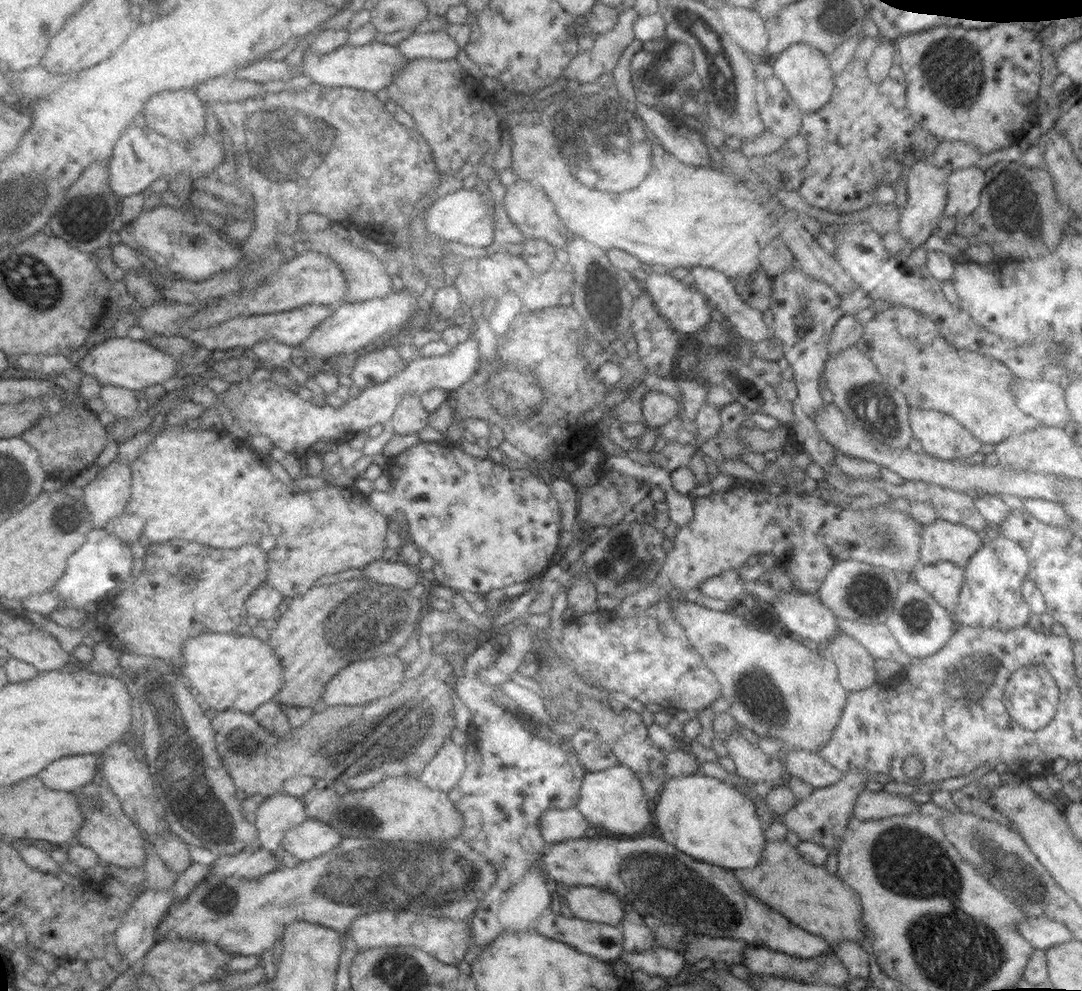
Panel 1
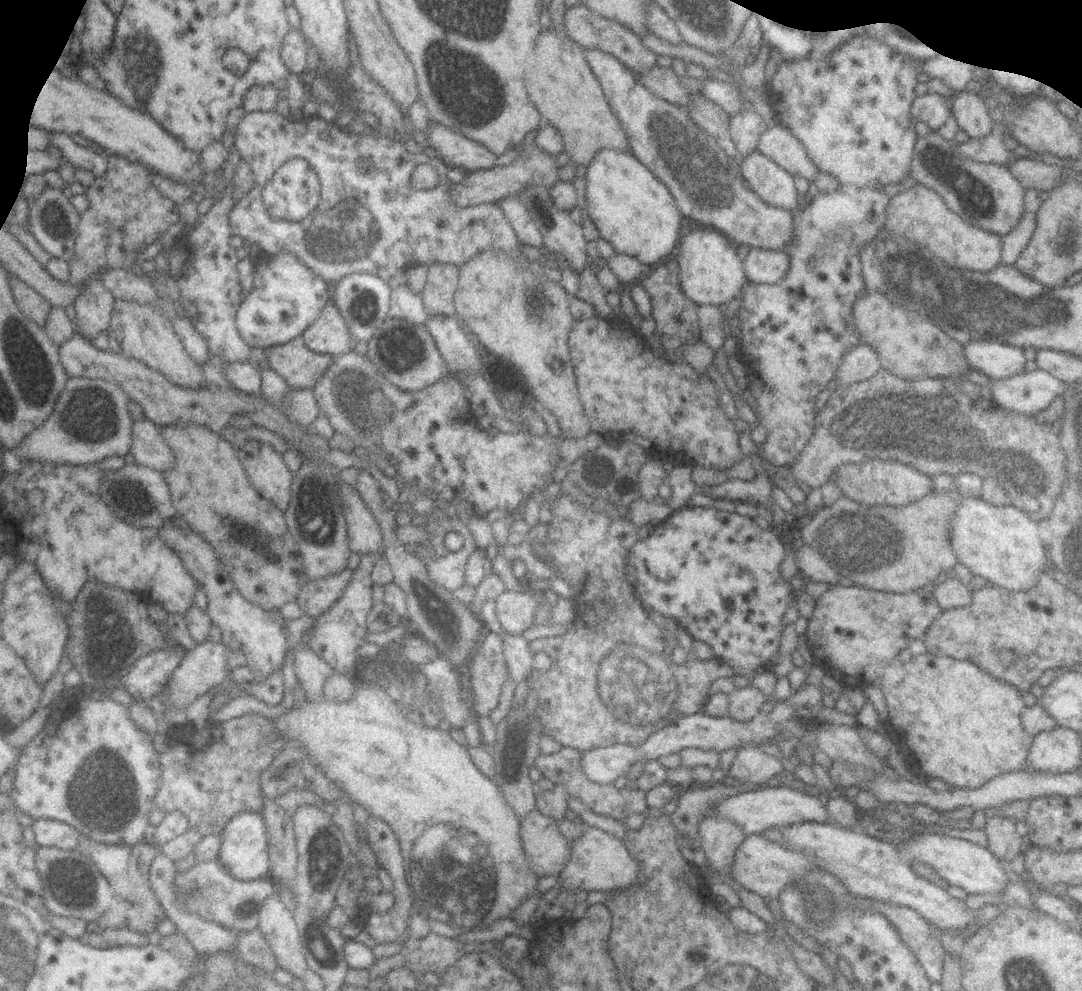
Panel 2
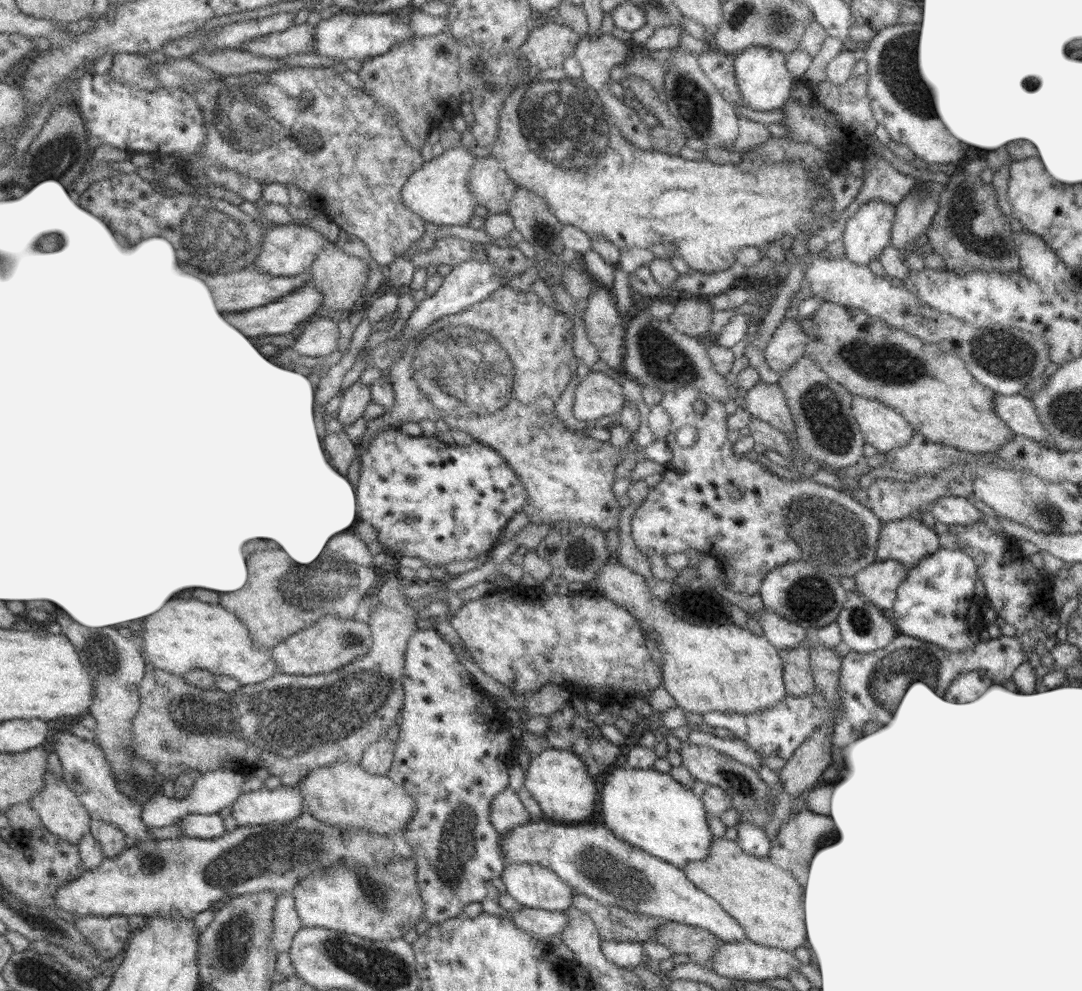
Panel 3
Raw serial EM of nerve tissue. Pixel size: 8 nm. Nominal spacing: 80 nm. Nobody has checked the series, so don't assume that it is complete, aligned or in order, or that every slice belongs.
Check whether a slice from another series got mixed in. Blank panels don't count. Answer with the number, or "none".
none

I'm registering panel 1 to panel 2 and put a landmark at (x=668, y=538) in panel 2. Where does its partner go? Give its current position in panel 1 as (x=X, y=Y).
(x=544, y=538)

